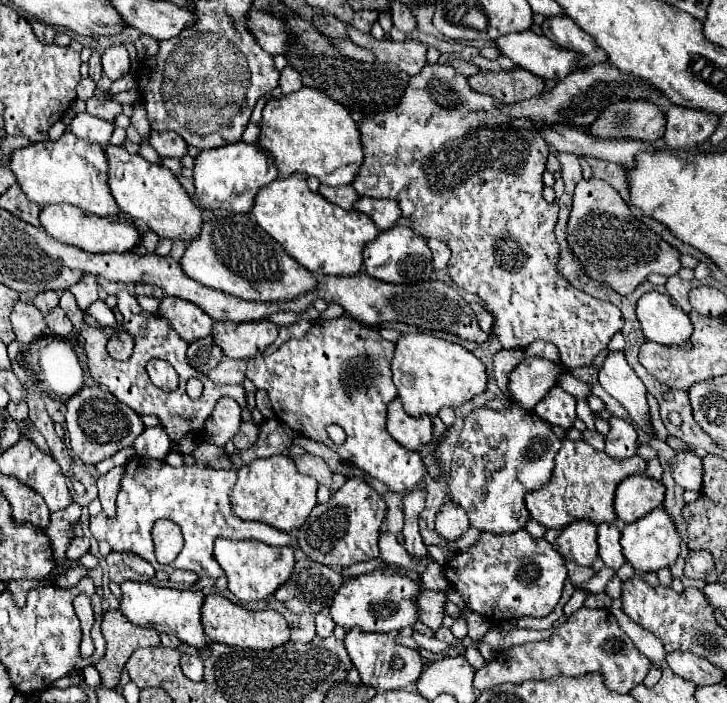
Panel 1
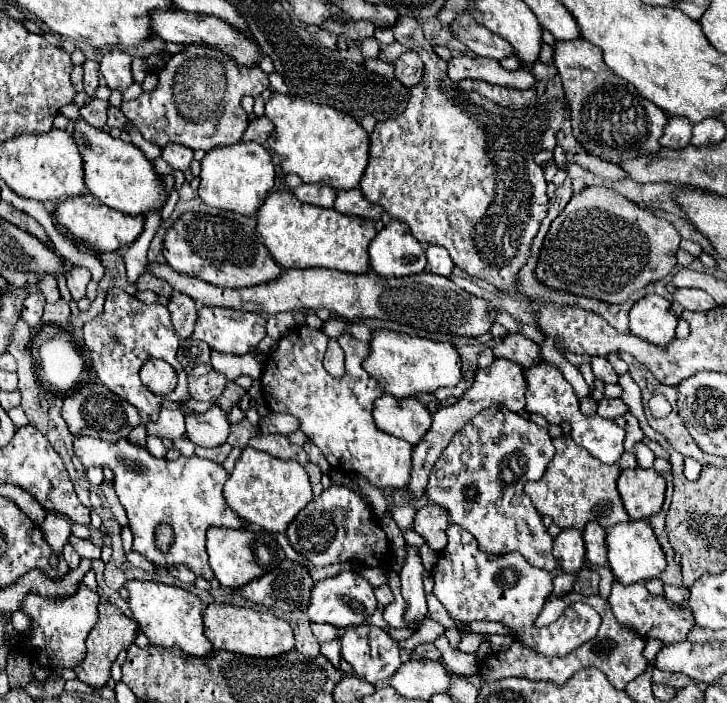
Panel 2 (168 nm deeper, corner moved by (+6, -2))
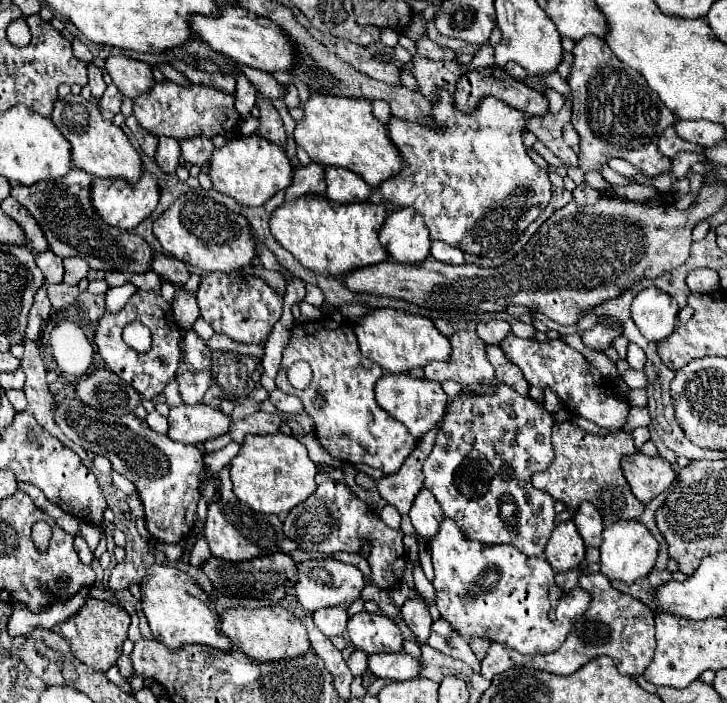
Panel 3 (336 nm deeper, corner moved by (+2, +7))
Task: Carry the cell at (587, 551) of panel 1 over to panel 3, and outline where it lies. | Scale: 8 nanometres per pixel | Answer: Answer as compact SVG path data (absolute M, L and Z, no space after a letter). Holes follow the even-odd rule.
M573 521L559 523L545 547L545 557L555 571L577 567L585 559L585 543Z

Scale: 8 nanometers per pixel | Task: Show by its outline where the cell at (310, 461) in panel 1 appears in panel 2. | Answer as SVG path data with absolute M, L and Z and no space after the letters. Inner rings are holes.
M255 434L247 444L255 450L263 450L277 458L285 458L285 460L293 458L301 464L309 462L309 456L305 454L305 450L301 446L291 444L285 434Z

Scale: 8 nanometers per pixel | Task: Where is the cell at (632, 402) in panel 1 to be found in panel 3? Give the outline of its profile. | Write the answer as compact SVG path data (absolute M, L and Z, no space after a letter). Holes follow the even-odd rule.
M595 325L591 331L583 331L581 333L581 341L587 349L597 351L597 353L605 353L605 349L613 343L613 339L621 335L619 327L607 327L607 325Z

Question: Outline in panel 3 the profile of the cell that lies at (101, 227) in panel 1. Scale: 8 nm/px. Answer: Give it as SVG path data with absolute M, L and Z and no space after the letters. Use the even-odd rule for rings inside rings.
M143 173L141 181L135 185L129 185L121 179L95 179L91 185L91 203L93 209L103 217L103 221L111 227L119 227L125 231L135 229L143 219L147 219L159 201L159 183L157 177L151 173Z

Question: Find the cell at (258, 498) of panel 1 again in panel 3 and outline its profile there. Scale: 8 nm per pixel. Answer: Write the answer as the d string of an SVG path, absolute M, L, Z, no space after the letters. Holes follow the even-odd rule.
M277 433L277 435L247 435L239 455L231 461L231 481L233 493L253 511L267 515L289 513L295 505L305 501L315 489L317 467L307 455L307 449L295 437Z

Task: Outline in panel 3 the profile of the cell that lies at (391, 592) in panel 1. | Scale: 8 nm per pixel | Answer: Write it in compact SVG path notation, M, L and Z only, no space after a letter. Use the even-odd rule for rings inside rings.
M313 559L313 561L303 561L299 563L299 579L295 585L295 597L297 601L307 609L307 611L317 611L323 607L335 607L343 603L353 603L361 597L363 587L367 585L363 573L355 565L339 563L333 559Z

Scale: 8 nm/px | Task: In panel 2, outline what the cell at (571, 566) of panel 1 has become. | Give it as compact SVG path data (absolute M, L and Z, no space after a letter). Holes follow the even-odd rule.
M491 406L481 410L453 436L429 474L425 494L429 502L449 512L449 522L471 532L483 552L519 552L531 566L559 574L561 568L553 562L551 554L553 538L541 514L523 494L523 484L539 480L553 454L555 448L545 428L503 406Z

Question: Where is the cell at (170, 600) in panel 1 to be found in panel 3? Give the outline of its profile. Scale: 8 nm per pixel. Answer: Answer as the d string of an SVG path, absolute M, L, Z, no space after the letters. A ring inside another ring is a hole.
M151 565L145 569L145 577L139 587L143 613L157 641L169 649L175 649L179 645L207 645L221 651L231 649L231 641L221 633L215 605L185 571L167 565Z

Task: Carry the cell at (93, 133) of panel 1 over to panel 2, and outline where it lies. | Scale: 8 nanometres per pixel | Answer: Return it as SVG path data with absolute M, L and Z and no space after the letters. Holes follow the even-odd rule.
M95 98L87 106L83 106L79 114L81 114L81 118L85 118L85 122L103 130L105 122L107 122L107 110L109 110L109 102Z

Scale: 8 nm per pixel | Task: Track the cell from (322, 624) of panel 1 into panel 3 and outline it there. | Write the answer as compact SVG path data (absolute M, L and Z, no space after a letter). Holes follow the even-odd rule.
M327 607L327 609L319 609L313 613L313 621L315 625L331 639L337 635L345 635L347 631L347 619L349 613L341 607Z

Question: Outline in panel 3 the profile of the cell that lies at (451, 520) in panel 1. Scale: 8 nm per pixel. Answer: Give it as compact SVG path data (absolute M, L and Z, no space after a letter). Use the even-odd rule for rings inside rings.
M421 489L421 493L413 501L409 517L411 517L411 523L417 531L417 535L429 539L429 537L437 535L437 529L439 529L441 521L445 519L445 513L443 513L441 505L437 503L437 499L431 495L431 491Z

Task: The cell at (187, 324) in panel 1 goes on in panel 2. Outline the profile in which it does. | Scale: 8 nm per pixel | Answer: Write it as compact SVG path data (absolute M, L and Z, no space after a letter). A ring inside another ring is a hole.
M175 292L167 304L171 318L173 318L173 326L177 330L177 334L181 338L189 338L193 334L193 326L197 320L197 302L193 298L189 298L187 294Z

